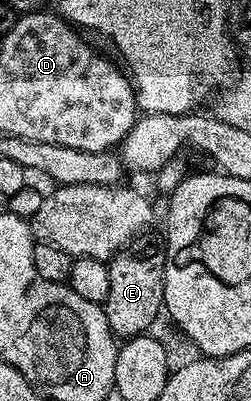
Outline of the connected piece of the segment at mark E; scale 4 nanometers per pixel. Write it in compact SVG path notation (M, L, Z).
M117 252L107 261L110 274L110 294L102 307L110 322L110 330L118 338L143 336L164 307L164 254L156 252Z

